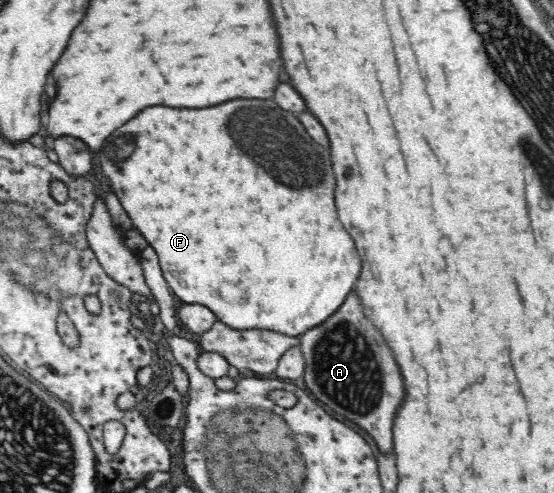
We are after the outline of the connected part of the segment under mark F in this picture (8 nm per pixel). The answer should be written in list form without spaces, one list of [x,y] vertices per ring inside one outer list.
[[[268,98],[266,102],[264,100],[230,100],[224,104],[212,106],[212,108],[150,106],[150,108],[144,108],[134,120],[118,128],[118,132],[114,132],[106,140],[106,144],[102,146],[102,152],[98,152],[98,162],[100,162],[100,170],[110,190],[118,196],[126,214],[130,216],[134,230],[138,230],[142,238],[146,238],[146,242],[156,250],[164,280],[180,300],[184,303],[198,302],[198,304],[208,306],[218,321],[234,330],[270,330],[280,332],[285,336],[300,337],[304,332],[329,320],[330,316],[344,304],[346,297],[354,291],[352,286],[358,280],[360,268],[362,268],[356,246],[336,216],[334,194],[332,194],[334,174],[330,166],[330,154],[324,146],[318,146],[318,142],[314,142],[312,138],[304,140],[304,136],[308,138],[304,126],[299,120],[296,120],[296,116],[288,110],[282,110],[272,98]]]

